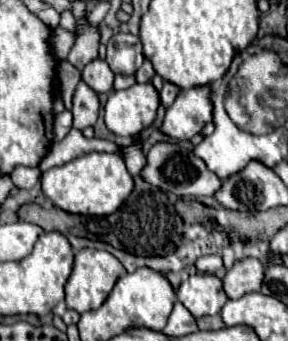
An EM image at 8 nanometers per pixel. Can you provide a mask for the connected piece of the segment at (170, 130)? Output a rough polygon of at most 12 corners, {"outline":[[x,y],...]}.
{"outline":[[210,86],[182,92],[160,132],[184,142],[212,120]]}

